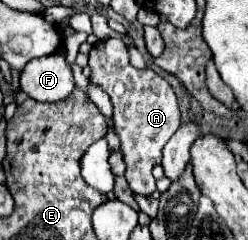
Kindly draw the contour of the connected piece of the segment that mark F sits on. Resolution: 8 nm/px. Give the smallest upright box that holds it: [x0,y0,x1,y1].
[21,55,73,103]

